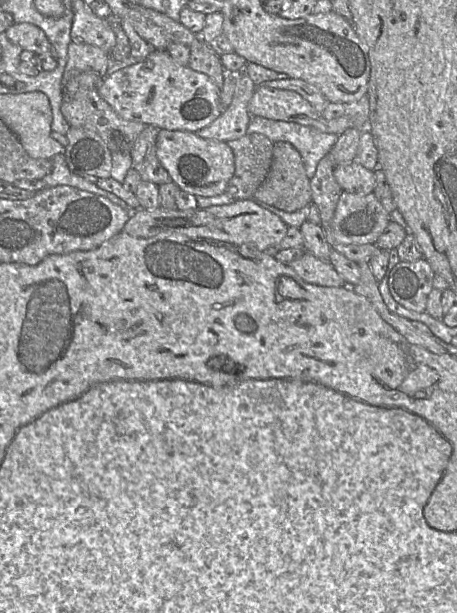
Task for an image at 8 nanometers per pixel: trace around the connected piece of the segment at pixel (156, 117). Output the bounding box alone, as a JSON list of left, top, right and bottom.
[98,49,223,133]

